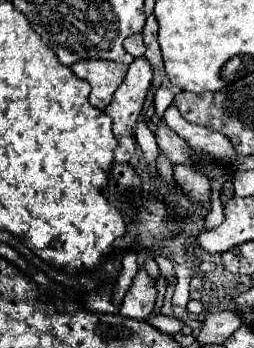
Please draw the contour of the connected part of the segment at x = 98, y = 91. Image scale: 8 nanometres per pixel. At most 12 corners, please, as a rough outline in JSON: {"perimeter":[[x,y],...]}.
{"perimeter":[[78,61],[90,83],[90,103],[104,111],[128,73],[114,61]]}

